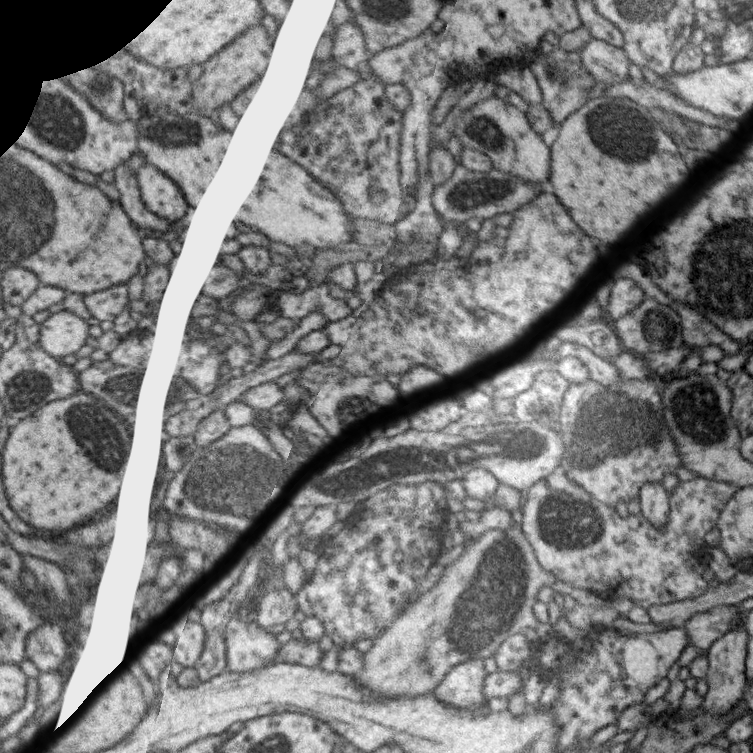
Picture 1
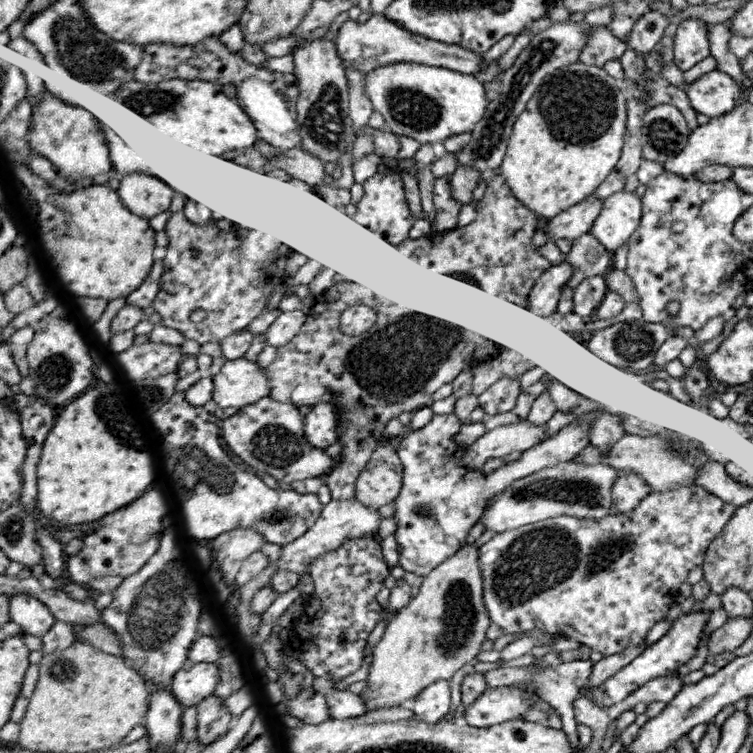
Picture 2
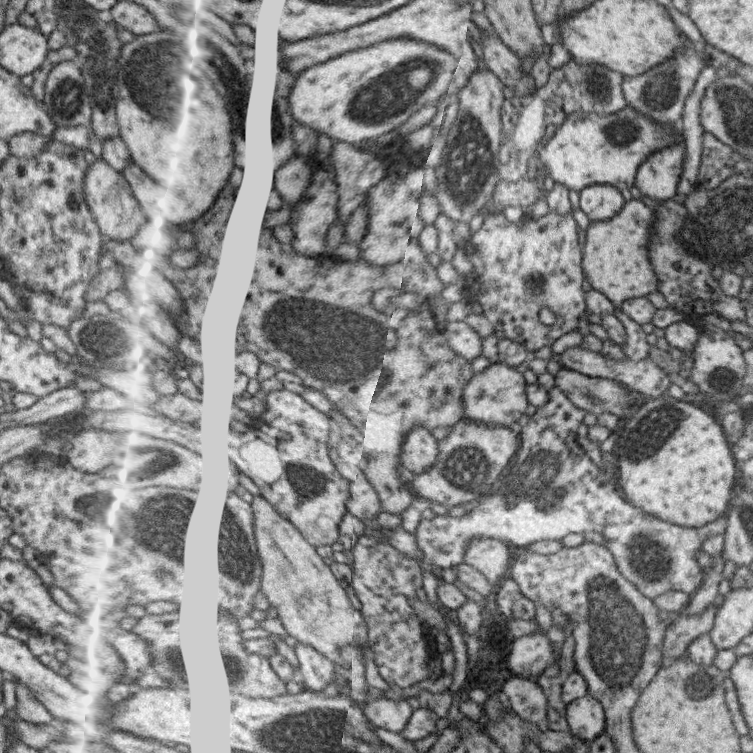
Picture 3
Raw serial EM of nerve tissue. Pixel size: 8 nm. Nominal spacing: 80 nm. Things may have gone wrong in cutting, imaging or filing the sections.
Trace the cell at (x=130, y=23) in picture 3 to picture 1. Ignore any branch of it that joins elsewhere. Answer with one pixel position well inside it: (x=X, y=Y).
(x=604, y=62)

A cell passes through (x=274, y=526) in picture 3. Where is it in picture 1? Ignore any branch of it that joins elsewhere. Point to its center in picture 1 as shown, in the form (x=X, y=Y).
(x=492, y=591)

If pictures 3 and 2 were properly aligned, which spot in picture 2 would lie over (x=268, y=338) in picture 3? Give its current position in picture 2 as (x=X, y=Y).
(x=461, y=351)

